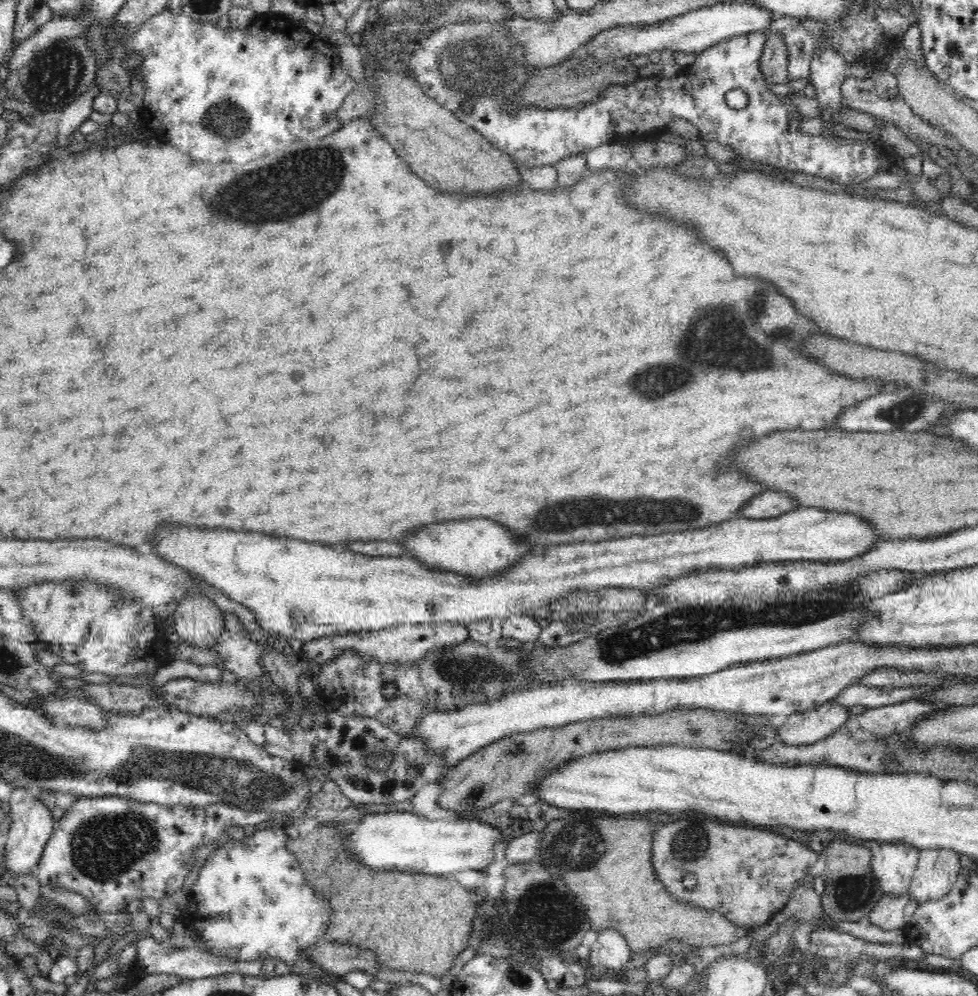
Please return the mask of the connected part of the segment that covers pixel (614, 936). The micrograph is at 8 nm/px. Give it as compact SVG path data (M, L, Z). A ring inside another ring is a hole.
M614 929L600 931L591 946L585 965L599 972L623 969L630 960L630 947L626 937Z

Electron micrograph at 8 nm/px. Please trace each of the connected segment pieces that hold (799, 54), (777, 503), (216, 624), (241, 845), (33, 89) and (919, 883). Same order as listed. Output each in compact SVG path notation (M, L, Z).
M777 15L768 28L760 31L764 31L766 36L780 35L782 37L782 43L786 44L786 49L789 54L789 79L806 79L810 81L811 62L814 57L815 46L812 40L812 34L800 24L798 19L786 15Z
M760 492L752 500L748 500L748 504L740 508L735 516L747 519L766 519L770 516L780 516L792 508L796 508L796 502L792 502L788 496L776 494L776 492Z
M188 596L173 613L172 632L187 645L215 649L224 631L224 613L207 596Z
M260 826L259 828L264 828L264 830L258 830L257 828L252 836L245 837L240 842L225 839L220 843L220 846L210 854L199 872L197 881L191 886L191 890L189 891L187 898L188 908L181 914L179 920L184 924L184 926L195 930L195 932L197 932L197 934L199 934L199 936L207 942L207 946L211 948L211 952L216 956L221 955L234 960L246 961L258 960L268 956L276 957L282 962L293 966L295 971L299 972L300 975L320 974L321 970L318 969L316 965L312 965L312 963L308 963L308 961L300 961L300 957L298 956L300 956L302 948L312 946L323 940L324 932L326 932L326 926L328 926L328 920L330 920L330 905L328 905L328 901L322 899L320 895L316 895L316 893L314 893L314 889L306 883L306 879L304 879L304 875L302 875L302 871L300 871L300 865L296 863L296 857L294 857L294 855L286 849L289 837L285 830L280 830L282 827L266 828L265 826Z
M84 36L60 38L49 48L38 51L32 60L21 70L9 74L4 87L12 98L31 104L38 111L50 113L64 110L85 92L93 88L97 78L93 52L86 45Z
M919 851L917 868L914 871L908 895L916 903L941 899L952 890L961 873L960 855L954 851Z

